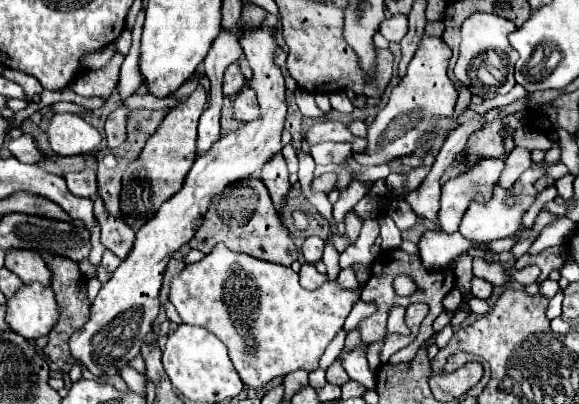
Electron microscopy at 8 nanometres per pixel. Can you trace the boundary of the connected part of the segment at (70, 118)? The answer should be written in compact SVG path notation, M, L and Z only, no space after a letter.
M57 112L49 122L47 138L59 156L87 154L101 144L101 134L73 112Z

